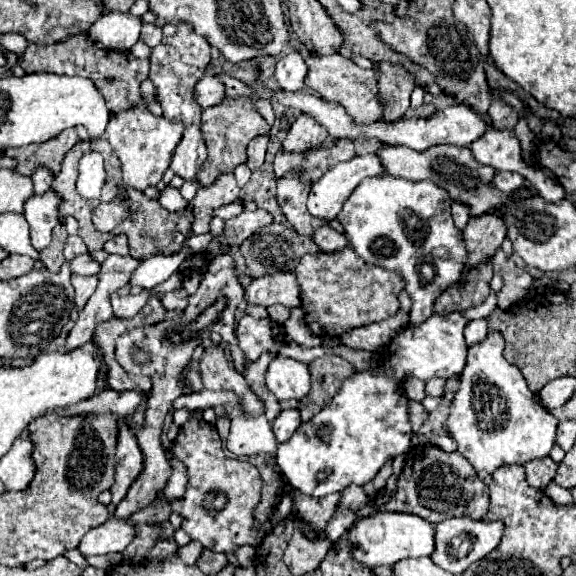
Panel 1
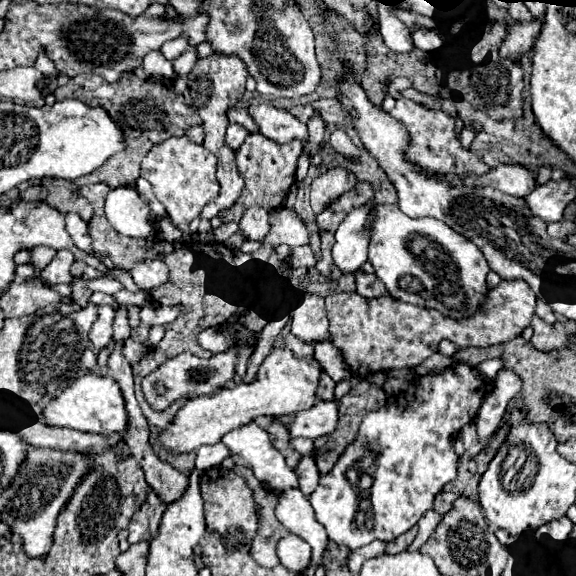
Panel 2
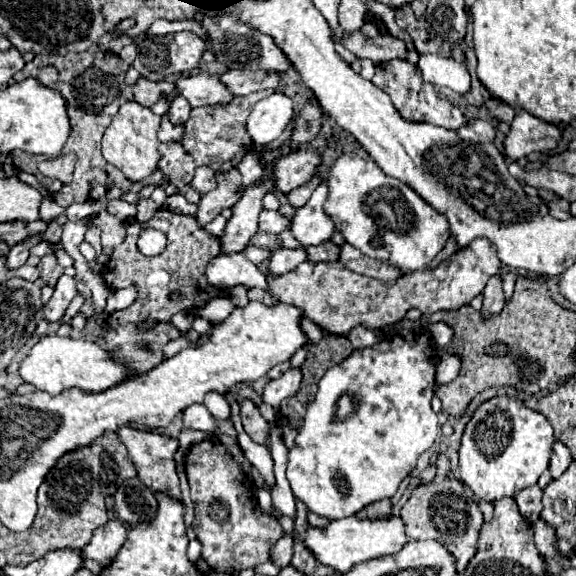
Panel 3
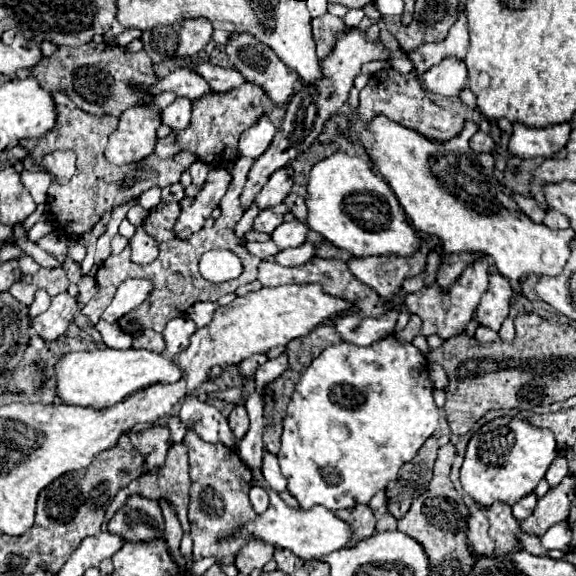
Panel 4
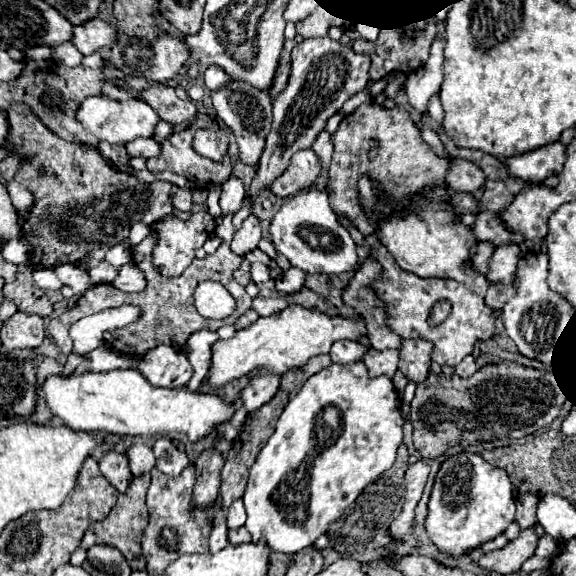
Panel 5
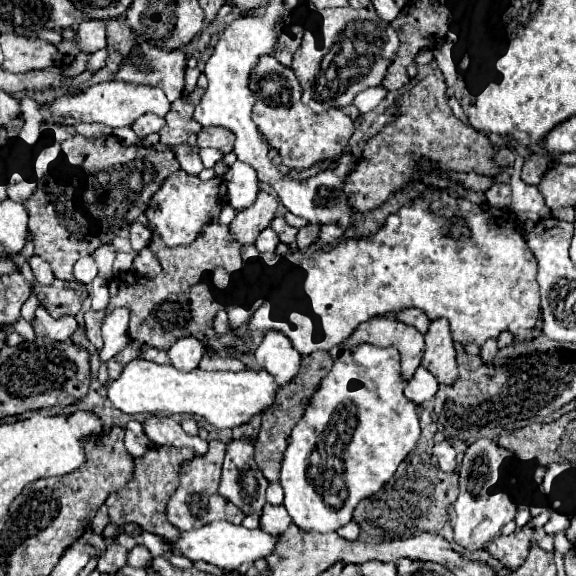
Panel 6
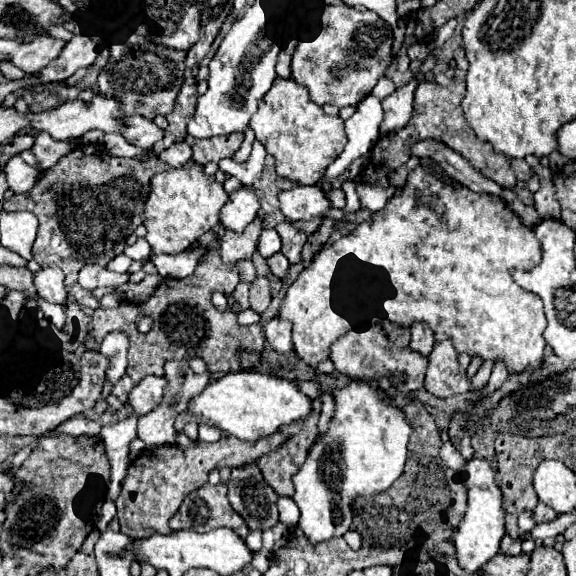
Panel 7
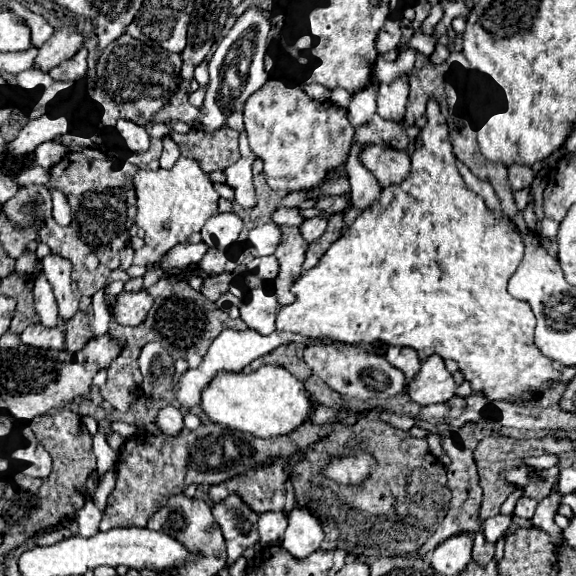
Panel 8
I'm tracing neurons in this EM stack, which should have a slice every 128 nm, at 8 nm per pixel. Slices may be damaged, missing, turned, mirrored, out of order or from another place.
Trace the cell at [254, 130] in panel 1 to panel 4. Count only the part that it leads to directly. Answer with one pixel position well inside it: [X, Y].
[217, 121]

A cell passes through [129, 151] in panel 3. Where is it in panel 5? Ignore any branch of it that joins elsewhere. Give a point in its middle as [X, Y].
[117, 157]

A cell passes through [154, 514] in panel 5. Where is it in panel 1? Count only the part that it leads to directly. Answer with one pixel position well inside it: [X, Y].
[218, 505]

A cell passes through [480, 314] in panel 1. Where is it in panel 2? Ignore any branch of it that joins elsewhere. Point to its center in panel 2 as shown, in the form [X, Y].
[489, 369]

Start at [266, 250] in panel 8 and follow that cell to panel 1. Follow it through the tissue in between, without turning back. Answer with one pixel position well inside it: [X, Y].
[326, 199]

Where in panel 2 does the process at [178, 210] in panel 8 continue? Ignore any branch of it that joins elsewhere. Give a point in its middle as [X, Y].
[285, 225]

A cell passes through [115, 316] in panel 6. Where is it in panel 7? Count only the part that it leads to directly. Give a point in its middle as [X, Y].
[115, 346]

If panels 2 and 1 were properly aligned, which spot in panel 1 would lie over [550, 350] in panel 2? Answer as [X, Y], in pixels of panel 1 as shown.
[511, 305]

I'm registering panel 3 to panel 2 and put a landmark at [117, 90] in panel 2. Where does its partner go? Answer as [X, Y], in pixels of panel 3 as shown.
[79, 65]

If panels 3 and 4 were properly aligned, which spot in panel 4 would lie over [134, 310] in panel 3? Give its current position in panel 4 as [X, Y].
[133, 311]

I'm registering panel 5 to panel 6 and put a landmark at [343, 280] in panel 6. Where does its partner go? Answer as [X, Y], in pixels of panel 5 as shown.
[325, 309]

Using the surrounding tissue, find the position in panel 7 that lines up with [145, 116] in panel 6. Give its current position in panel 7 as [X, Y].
[149, 122]

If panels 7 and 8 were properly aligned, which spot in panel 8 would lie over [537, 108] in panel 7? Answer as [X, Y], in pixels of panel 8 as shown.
[537, 91]

